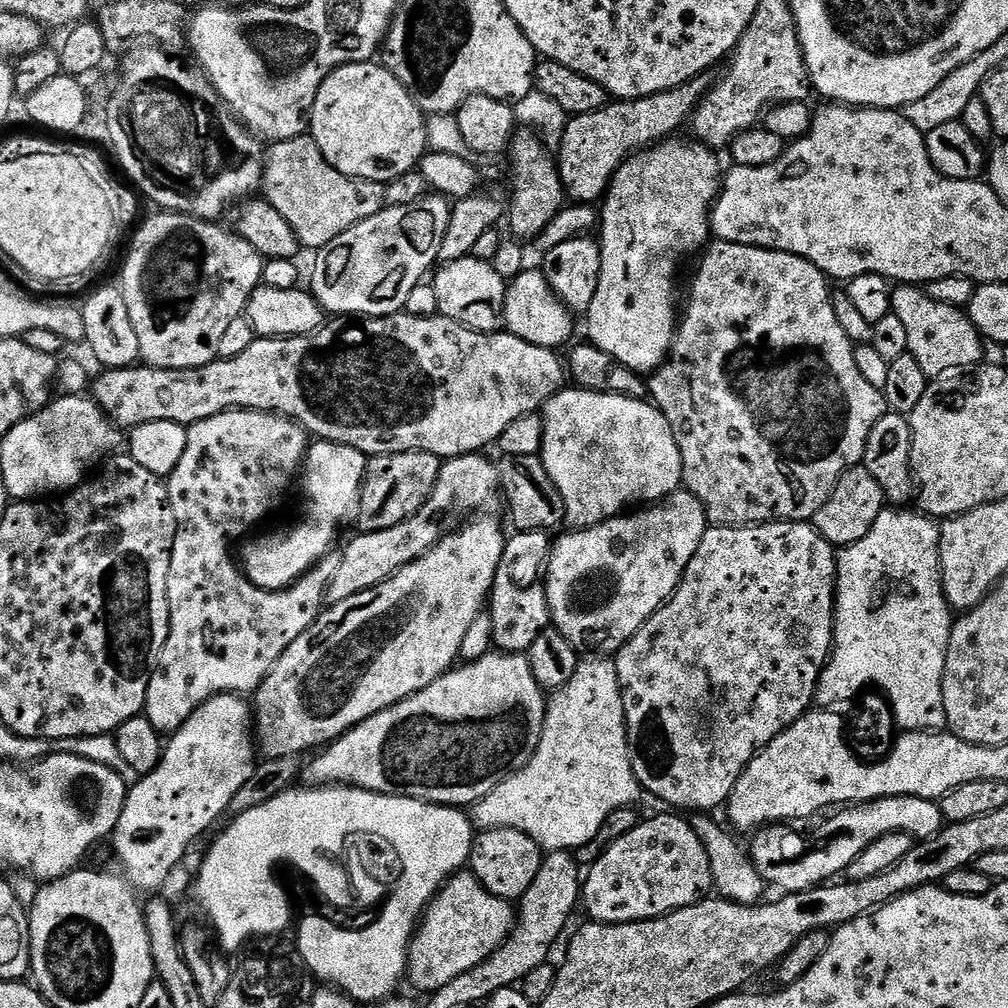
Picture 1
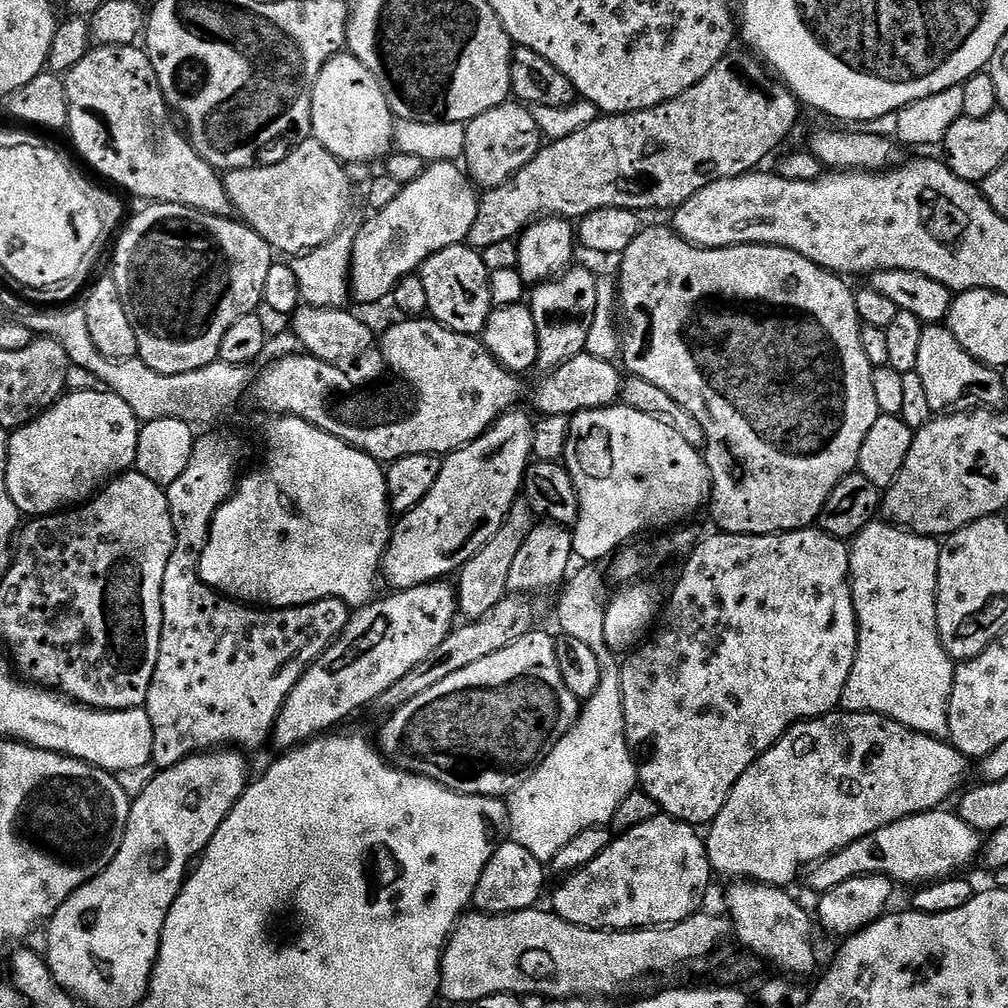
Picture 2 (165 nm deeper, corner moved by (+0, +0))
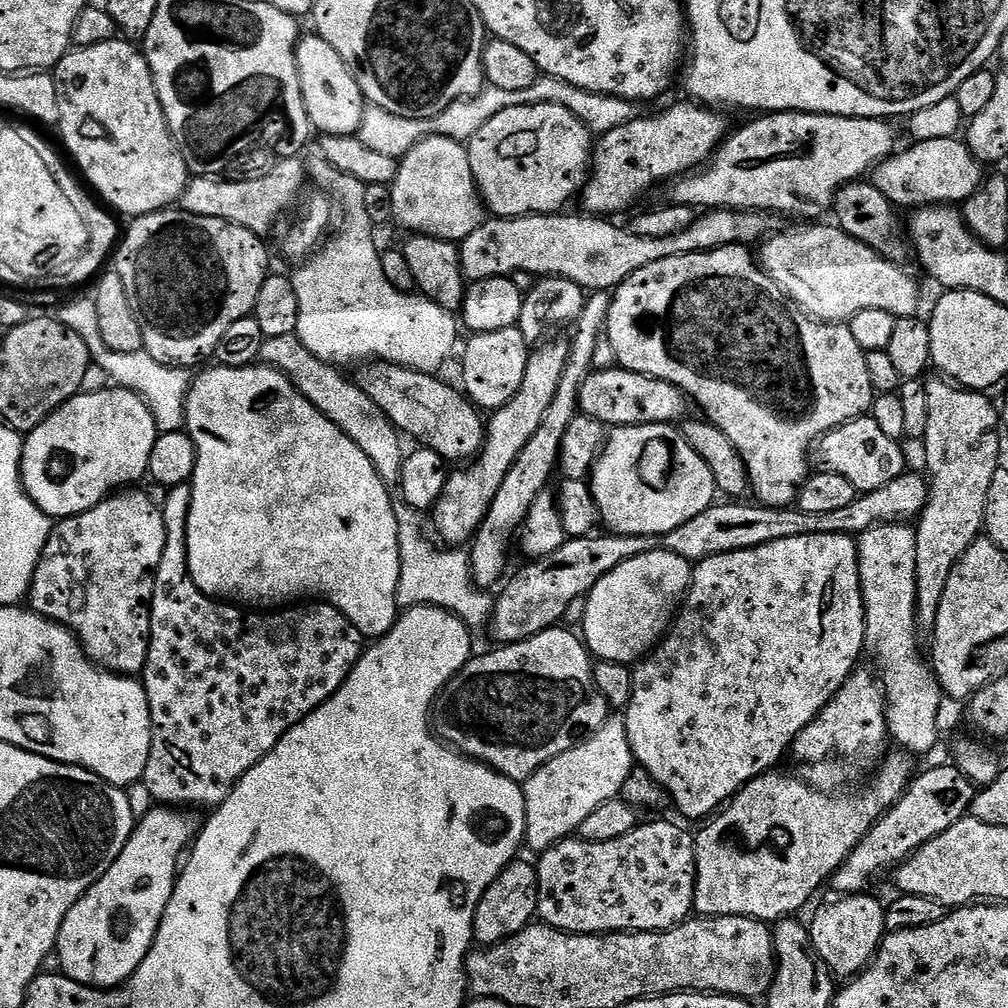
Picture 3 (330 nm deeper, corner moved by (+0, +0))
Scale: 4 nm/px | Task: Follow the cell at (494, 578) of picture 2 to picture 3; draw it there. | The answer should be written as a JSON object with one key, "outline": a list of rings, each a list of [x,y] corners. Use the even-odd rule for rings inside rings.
{"outline":[[[593,292],[585,299],[582,314],[574,325],[576,334],[571,337],[572,350],[566,362],[566,370],[562,372],[562,383],[558,386],[558,394],[554,394],[554,402],[550,402],[550,410],[546,410],[546,418],[542,418],[542,426],[530,437],[530,442],[522,446],[522,454],[510,466],[510,474],[498,486],[498,494],[489,508],[486,518],[476,531],[470,544],[472,562],[472,580],[482,589],[492,590],[505,579],[504,571],[508,568],[508,551],[514,548],[514,541],[524,527],[524,519],[538,494],[548,487],[548,479],[557,471],[560,463],[560,447],[570,422],[580,412],[580,391],[586,378],[594,370],[592,364],[596,360],[596,351],[602,348],[602,337],[608,327],[608,315],[612,305],[612,292]],[[504,576],[504,577],[503,577]],[[501,579],[501,580],[500,580]],[[500,580],[500,581],[499,581]],[[497,583],[497,584],[496,584]],[[496,584],[496,585],[495,585]]]}

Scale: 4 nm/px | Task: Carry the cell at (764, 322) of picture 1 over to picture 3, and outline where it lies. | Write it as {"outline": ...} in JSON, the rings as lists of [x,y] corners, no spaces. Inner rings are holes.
{"outline":[[[727,244],[721,248],[711,248],[709,252],[662,258],[662,262],[650,262],[650,266],[634,270],[634,274],[630,274],[630,278],[623,280],[612,292],[606,344],[607,347],[608,344],[612,347],[612,352],[616,355],[615,363],[619,367],[678,386],[678,390],[682,390],[695,407],[697,404],[705,412],[701,413],[710,423],[718,426],[718,430],[722,430],[722,434],[726,434],[730,442],[734,442],[734,450],[738,450],[748,471],[751,495],[766,508],[787,508],[799,501],[801,489],[810,479],[808,451],[811,448],[813,451],[814,445],[827,432],[833,432],[865,415],[871,409],[874,399],[870,370],[866,370],[866,353],[862,346],[858,346],[854,334],[850,334],[847,323],[814,320],[808,313],[796,307],[796,303],[758,266],[753,249],[743,244]]]}

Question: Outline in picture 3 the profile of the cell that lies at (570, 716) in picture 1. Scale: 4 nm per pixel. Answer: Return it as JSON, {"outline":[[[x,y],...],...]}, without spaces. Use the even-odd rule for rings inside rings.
{"outline":[[[609,715],[602,729],[603,736],[604,756],[559,756],[543,764],[533,776],[523,781],[526,802],[524,844],[530,851],[543,854],[547,848],[553,848],[561,840],[579,833],[582,822],[586,822],[592,811],[619,797],[634,767],[623,715]]]}

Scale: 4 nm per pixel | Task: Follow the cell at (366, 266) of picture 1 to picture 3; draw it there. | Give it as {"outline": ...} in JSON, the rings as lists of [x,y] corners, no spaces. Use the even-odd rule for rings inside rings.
{"outline":[[[431,136],[426,138],[410,154],[399,161],[396,169],[396,181],[391,184],[392,190],[392,214],[395,223],[401,224],[412,234],[421,236],[436,236],[439,240],[459,242],[465,240],[486,219],[486,209],[480,192],[476,189],[476,179],[470,170],[470,158],[468,149],[459,140]]]}

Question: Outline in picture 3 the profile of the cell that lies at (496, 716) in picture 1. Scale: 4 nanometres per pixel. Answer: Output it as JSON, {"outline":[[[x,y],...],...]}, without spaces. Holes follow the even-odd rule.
{"outline":[[[564,626],[547,628],[545,632],[539,632],[537,636],[531,636],[517,644],[506,644],[497,647],[495,650],[497,652],[488,652],[485,656],[473,655],[467,666],[441,690],[440,697],[437,698],[434,705],[434,731],[443,743],[455,748],[457,752],[471,759],[479,760],[480,763],[488,765],[495,772],[502,773],[503,776],[510,777],[511,780],[523,782],[528,777],[533,776],[546,762],[550,762],[559,756],[569,755],[575,749],[572,748],[575,744],[582,743],[587,736],[592,736],[595,732],[597,735],[603,729],[604,723],[608,721],[610,709],[602,690],[598,690],[598,686],[594,682],[593,657],[583,639],[577,633],[575,636],[574,633],[567,632]]]}

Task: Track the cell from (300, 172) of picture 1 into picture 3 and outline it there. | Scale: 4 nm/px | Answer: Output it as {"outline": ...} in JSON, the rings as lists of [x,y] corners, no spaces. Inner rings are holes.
{"outline":[[[299,159],[297,160],[280,160],[276,165],[273,166],[272,169],[269,170],[265,176],[260,176],[257,180],[220,180],[224,178],[217,178],[216,176],[197,176],[195,178],[189,179],[188,185],[186,186],[186,190],[184,191],[184,195],[182,197],[182,208],[183,211],[189,212],[190,214],[198,214],[199,216],[209,216],[210,218],[222,218],[226,222],[230,222],[231,224],[237,224],[238,226],[242,226],[246,230],[250,230],[255,236],[259,236],[261,238],[267,237],[267,232],[271,230],[272,227],[275,226],[276,223],[280,220],[280,215],[283,212],[288,212],[292,208],[292,203],[295,202],[296,199],[299,201],[301,199],[300,191],[303,190],[304,184],[306,185],[306,169],[301,163]]]}

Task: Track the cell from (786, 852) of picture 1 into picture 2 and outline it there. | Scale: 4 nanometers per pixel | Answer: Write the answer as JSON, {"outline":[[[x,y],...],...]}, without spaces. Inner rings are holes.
{"outline":[[[933,810],[931,812],[919,812],[913,816],[902,818],[898,822],[890,822],[890,826],[882,826],[882,830],[874,830],[866,838],[858,838],[858,842],[850,842],[842,850],[835,852],[833,856],[828,856],[811,865],[808,876],[808,884],[816,891],[816,894],[829,892],[834,886],[846,882],[855,876],[889,876],[897,885],[912,884],[911,886],[923,886],[929,882],[935,882],[951,877],[964,866],[977,859],[982,850],[981,833],[975,832],[955,811],[944,812],[945,810]]]}

